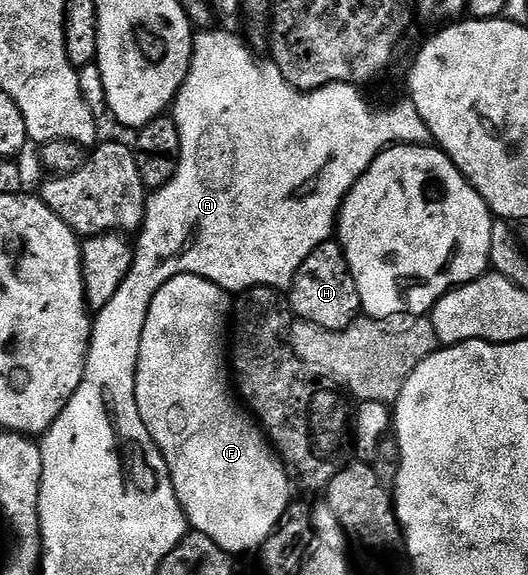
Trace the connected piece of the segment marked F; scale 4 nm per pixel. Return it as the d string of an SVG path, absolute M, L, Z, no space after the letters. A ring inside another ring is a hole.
M178 275L169 280L155 294L149 305L149 313L141 337L135 392L137 393L139 412L145 421L145 425L151 428L151 436L154 437L161 450L169 456L171 479L175 482L175 492L179 494L179 499L183 503L183 509L187 513L190 526L196 531L203 531L209 537L213 537L213 541L217 541L217 545L221 545L221 549L239 557L242 556L242 551L254 552L262 546L264 541L275 531L275 528L283 523L288 507L293 502L293 496L291 496L293 479L289 474L287 464L283 462L279 452L275 450L271 440L268 439L266 431L253 418L252 412L237 398L237 391L233 386L233 375L229 370L229 351L227 348L229 343L229 316L232 314L231 303L227 300L226 293L215 283L218 282L214 278L202 275Z

